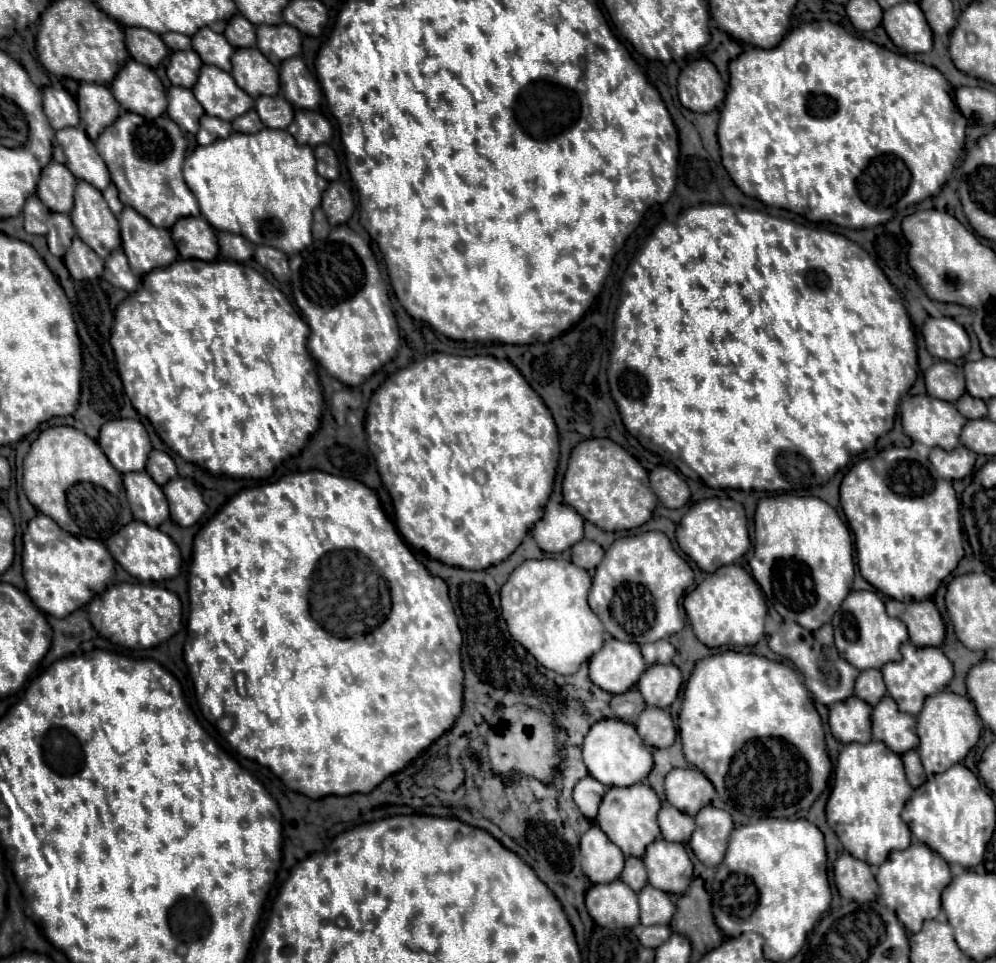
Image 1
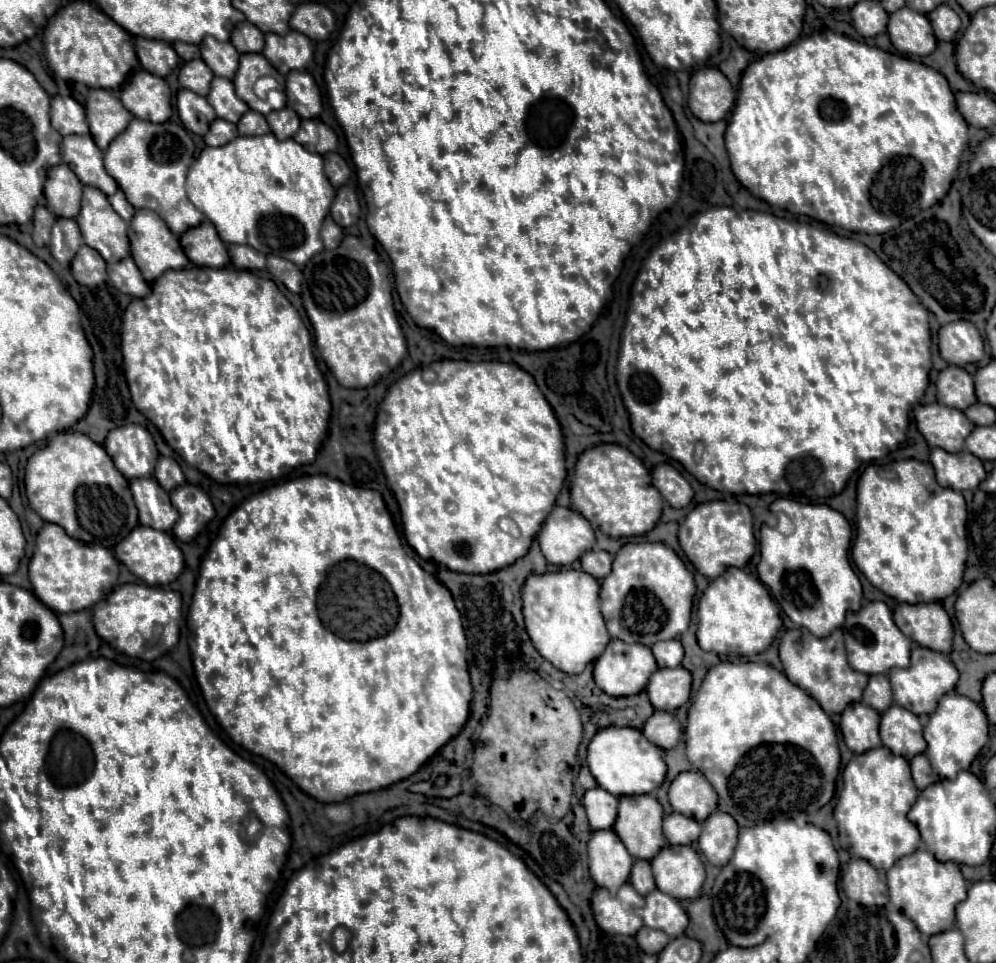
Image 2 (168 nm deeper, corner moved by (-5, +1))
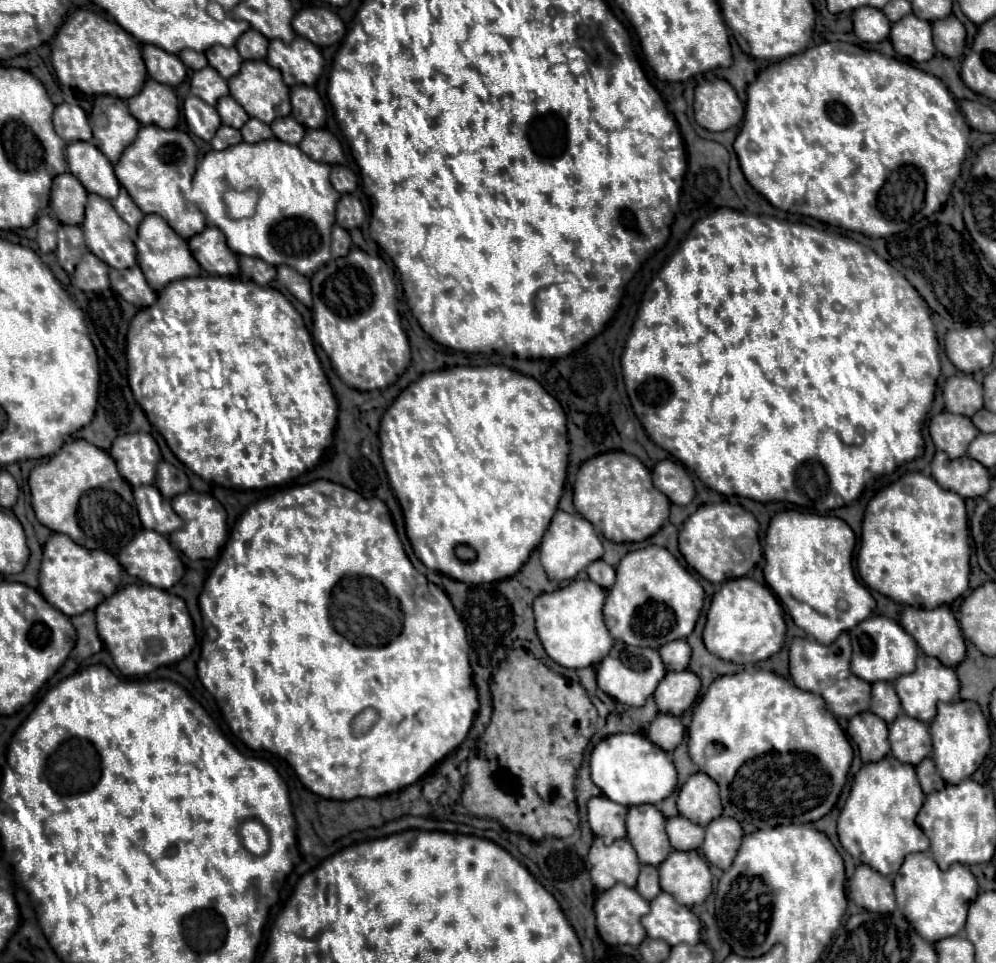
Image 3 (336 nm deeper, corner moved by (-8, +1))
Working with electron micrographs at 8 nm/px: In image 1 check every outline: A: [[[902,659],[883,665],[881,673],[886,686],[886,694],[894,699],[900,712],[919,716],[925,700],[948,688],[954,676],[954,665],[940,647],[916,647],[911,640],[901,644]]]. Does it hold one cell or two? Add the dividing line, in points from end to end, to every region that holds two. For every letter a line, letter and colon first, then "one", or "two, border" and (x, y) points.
A: one

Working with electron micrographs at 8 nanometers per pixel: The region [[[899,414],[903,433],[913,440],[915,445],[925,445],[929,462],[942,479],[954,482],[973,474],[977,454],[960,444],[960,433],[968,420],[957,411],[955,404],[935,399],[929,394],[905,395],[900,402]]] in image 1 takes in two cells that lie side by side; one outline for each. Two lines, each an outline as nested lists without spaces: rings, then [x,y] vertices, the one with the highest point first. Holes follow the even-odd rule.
[[[929,394],[905,395],[903,396],[899,414],[903,425],[903,433],[907,435],[915,445],[923,443],[926,449],[939,447],[945,451],[953,451],[960,444],[960,433],[968,421],[960,411],[957,411],[955,404],[947,403],[945,400],[935,399]]]
[[[962,444],[953,451],[945,451],[939,447],[930,448],[926,455],[942,479],[954,482],[964,479],[975,471],[977,454]]]

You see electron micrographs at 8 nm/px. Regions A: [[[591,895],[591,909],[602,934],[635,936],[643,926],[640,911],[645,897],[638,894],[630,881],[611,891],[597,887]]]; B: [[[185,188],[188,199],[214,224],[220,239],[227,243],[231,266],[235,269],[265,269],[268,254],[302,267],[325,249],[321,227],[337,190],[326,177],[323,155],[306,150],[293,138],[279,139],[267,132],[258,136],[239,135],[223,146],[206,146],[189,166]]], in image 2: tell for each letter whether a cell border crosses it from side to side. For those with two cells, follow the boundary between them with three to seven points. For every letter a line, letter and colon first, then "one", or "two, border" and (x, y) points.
A: one
B: two, border (227, 243), (245, 243), (266, 255)

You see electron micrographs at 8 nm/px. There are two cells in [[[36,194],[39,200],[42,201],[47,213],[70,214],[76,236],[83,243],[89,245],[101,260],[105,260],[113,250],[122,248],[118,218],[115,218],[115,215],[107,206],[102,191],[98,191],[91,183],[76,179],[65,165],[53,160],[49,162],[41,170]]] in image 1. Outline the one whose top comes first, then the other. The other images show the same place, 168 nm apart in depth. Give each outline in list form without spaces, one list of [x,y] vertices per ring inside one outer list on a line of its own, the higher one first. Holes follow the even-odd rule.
[[[51,161],[41,170],[36,194],[47,213],[70,214],[74,206],[74,194],[78,179],[69,168]]]
[[[78,180],[70,218],[76,236],[101,260],[105,260],[113,250],[122,248],[118,218],[107,206],[102,191],[91,183]]]

